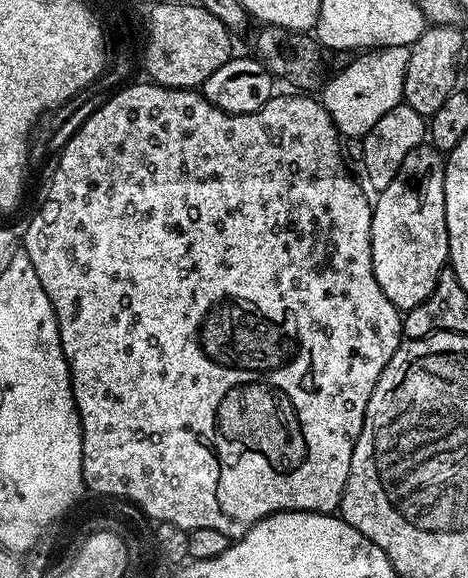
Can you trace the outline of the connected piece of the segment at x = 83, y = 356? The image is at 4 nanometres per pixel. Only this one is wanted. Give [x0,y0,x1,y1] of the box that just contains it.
[24,81,404,541]

